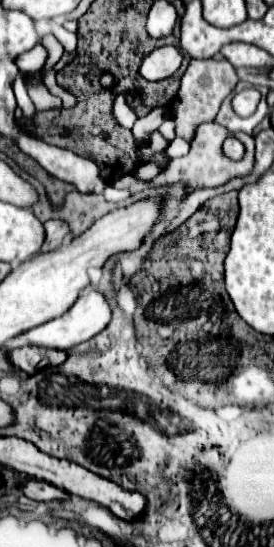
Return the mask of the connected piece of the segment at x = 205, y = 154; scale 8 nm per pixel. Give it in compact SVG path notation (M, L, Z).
M207 122L207 124L201 124L195 132L195 138L191 142L191 150L187 156L173 159L169 162L167 168L158 174L153 182L145 182L137 179L132 174L126 174L121 178L114 180L114 186L120 189L131 190L133 194L137 192L143 192L145 188L159 188L159 186L171 186L173 182L179 182L179 180L185 180L189 182L191 190L199 190L199 188L207 188L207 186L219 186L219 184L225 184L227 180L235 178L235 176L245 176L251 172L251 152L247 150L245 158L241 162L233 162L229 160L223 152L221 152L221 144L223 140L229 136L229 132L219 126L217 122Z

